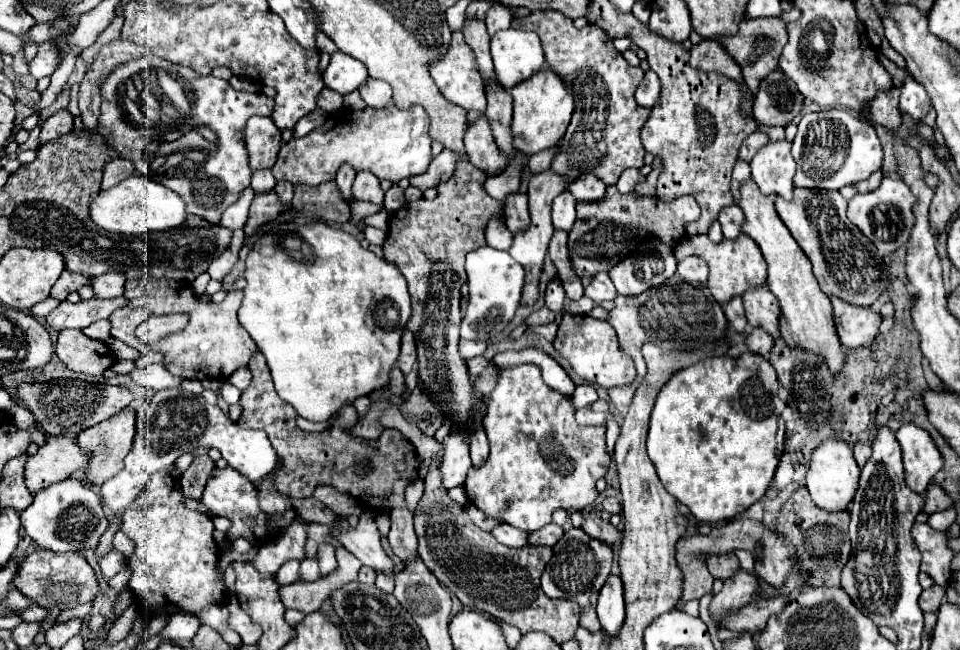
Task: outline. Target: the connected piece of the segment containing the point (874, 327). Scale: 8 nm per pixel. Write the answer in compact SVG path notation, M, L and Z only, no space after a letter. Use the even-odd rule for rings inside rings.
M831 299L835 313L835 327L841 345L847 349L869 347L879 331L881 315L871 309L857 309L855 305L845 305L841 299Z

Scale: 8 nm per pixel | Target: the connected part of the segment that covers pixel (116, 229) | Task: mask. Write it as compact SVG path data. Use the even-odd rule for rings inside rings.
M137 171L131 177L119 181L115 187L107 191L99 191L99 195L89 203L89 217L99 227L111 233L125 233L125 235L139 235L145 231L169 229L169 227L181 225L181 221L185 221L185 215L187 215L185 203L175 191L147 179Z

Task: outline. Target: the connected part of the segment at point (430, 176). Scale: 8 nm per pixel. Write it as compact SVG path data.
M443 149L429 165L429 169L421 175L415 175L415 177L409 177L409 183L421 191L425 189L431 189L431 187L437 187L437 183L441 181L447 181L453 171L457 169L457 165L463 161L465 157L459 157L457 153L449 151L449 149Z

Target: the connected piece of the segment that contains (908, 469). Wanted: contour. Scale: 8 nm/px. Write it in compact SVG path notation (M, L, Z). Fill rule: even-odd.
M901 425L901 429L897 431L897 441L903 449L907 485L915 493L925 495L927 485L943 467L943 457L939 449L935 447L929 433L915 425Z

